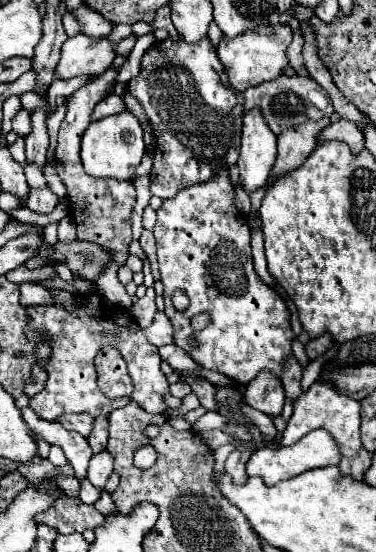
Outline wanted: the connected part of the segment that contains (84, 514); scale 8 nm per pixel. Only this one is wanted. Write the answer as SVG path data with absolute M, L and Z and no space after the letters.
M61 494L53 508L37 514L37 524L49 524L59 534L85 532L87 528L97 528L105 522L105 516L95 510L95 506L83 504L79 498Z

